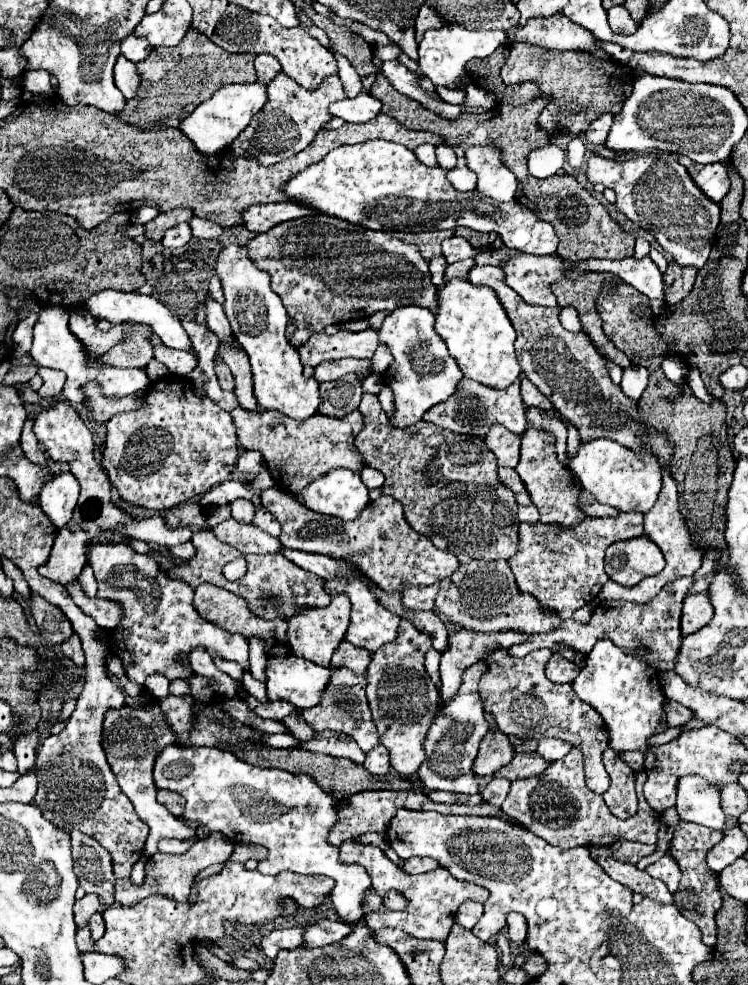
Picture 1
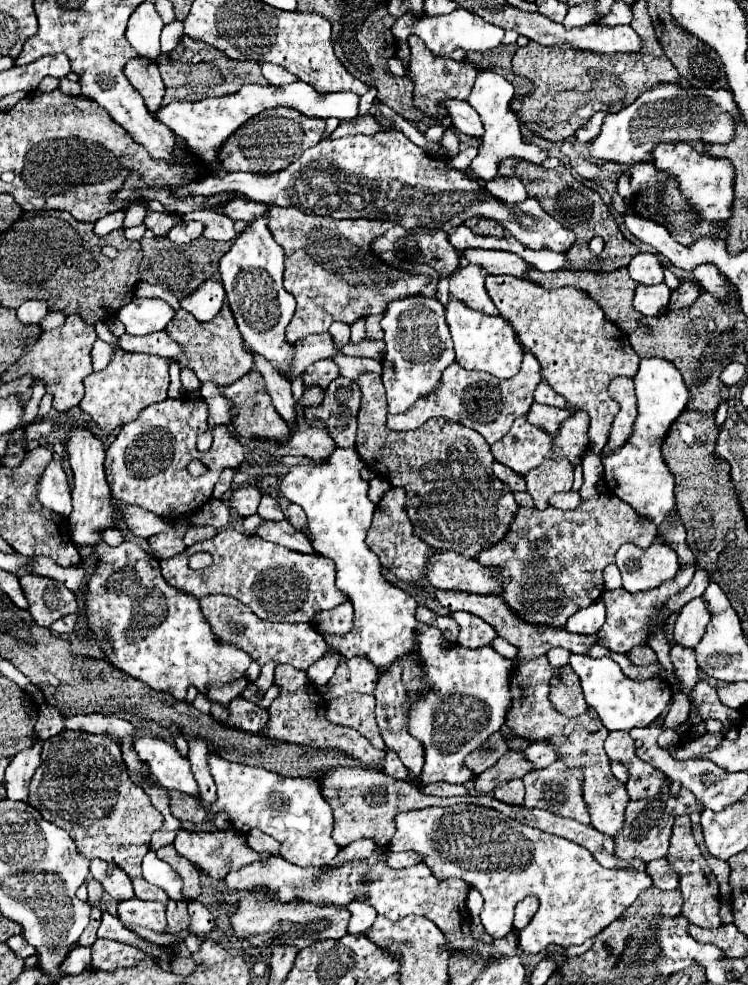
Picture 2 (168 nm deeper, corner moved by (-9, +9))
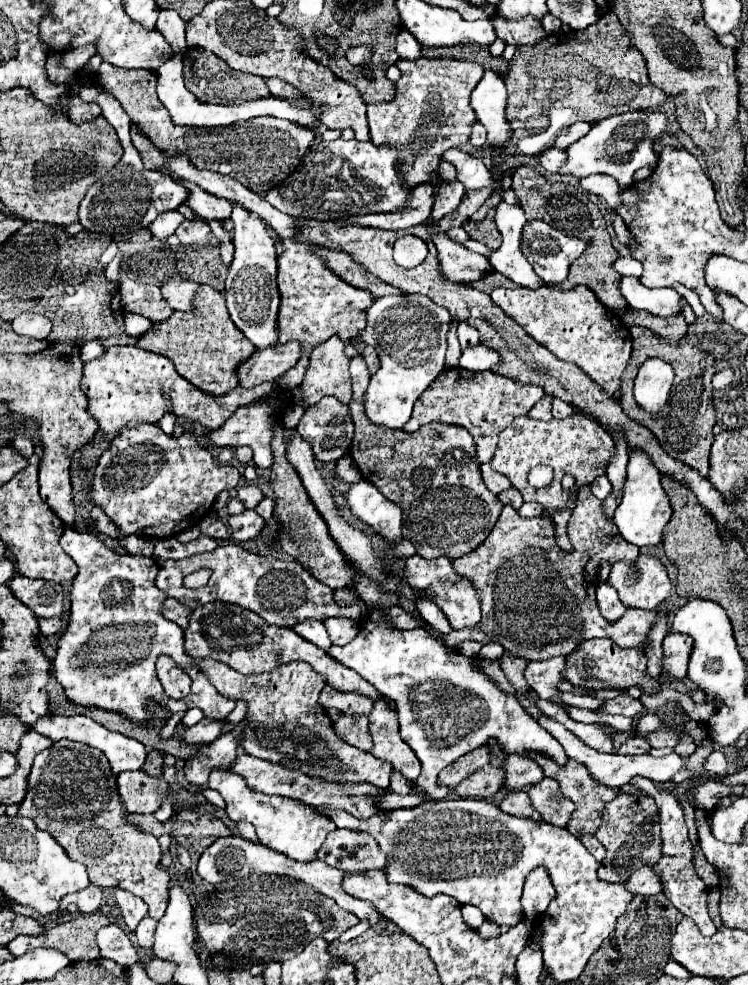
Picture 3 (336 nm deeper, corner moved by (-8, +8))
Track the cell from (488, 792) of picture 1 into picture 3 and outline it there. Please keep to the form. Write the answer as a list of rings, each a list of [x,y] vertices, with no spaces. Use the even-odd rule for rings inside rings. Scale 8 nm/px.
[[[506,790],[500,806],[498,806],[502,812],[506,814],[512,814],[512,816],[520,816],[520,818],[530,818],[534,816],[534,808],[530,804],[530,798],[524,790],[518,790],[518,792],[510,792]]]

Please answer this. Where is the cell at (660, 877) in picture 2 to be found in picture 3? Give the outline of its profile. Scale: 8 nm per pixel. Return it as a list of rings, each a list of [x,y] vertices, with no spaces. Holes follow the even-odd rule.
[[[646,866],[646,868],[638,868],[638,872],[634,872],[628,878],[628,888],[634,894],[650,896],[650,894],[660,894],[662,892],[662,882],[658,880],[658,874],[654,872],[654,868]]]

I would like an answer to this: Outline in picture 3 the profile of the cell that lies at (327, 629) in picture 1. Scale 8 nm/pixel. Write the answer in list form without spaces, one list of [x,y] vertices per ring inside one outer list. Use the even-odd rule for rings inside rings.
[[[326,618],[324,626],[330,634],[332,644],[336,646],[348,644],[358,634],[358,624],[356,620],[350,620],[350,618]]]

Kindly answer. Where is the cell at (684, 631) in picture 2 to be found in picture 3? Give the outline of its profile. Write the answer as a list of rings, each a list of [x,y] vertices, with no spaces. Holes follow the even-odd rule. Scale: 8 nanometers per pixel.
[[[668,632],[664,638],[664,660],[662,668],[676,680],[682,680],[686,676],[686,664],[690,658],[692,640],[686,634],[680,632]]]

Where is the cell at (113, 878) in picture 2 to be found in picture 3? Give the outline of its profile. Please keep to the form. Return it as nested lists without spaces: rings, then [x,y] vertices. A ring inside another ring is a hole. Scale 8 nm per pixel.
[[[112,888],[112,896],[120,908],[120,914],[124,916],[126,926],[130,928],[130,932],[134,932],[138,922],[148,914],[146,902],[142,902],[138,896],[134,896],[126,890],[120,890],[120,888]]]

